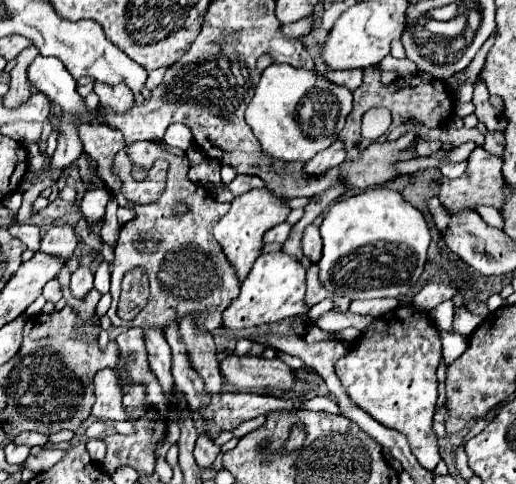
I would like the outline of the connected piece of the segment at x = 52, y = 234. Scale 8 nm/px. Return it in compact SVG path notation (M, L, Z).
M64 225L64 227L52 227L44 235L44 239L40 243L40 251L52 253L52 257L64 257L68 261L74 253L76 245L78 245L78 239L74 235L74 229Z

